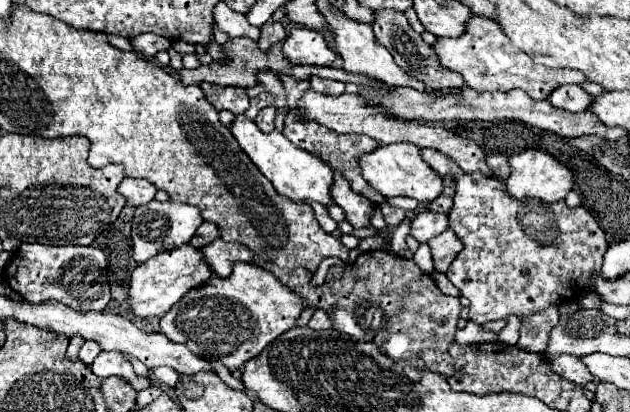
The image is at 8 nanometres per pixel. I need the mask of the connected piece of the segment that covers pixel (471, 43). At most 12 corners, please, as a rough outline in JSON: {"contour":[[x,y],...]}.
{"contour":[[471,16],[433,44],[441,66],[477,92],[545,100],[579,70],[535,64],[499,24]]}

